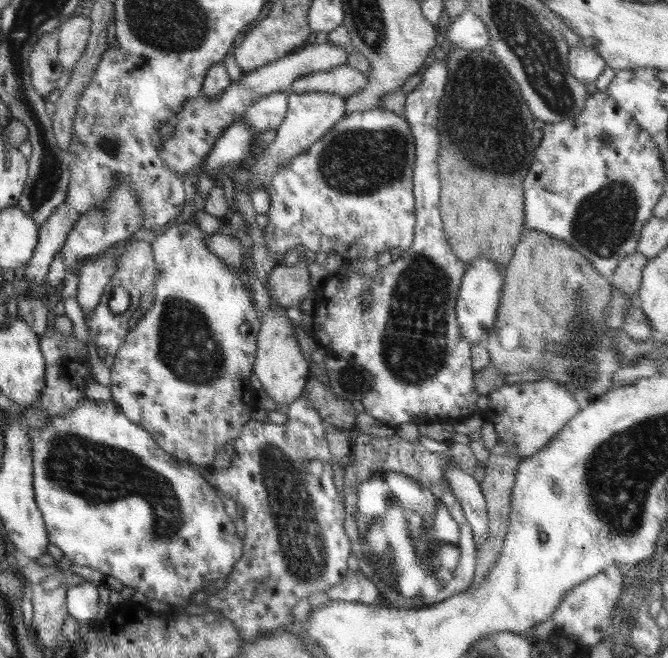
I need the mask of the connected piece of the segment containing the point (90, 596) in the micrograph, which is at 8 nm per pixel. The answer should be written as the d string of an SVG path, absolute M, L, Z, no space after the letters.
M82 582L79 585L72 584L67 590L67 613L76 618L81 625L86 625L98 614L99 610L98 586L90 582Z

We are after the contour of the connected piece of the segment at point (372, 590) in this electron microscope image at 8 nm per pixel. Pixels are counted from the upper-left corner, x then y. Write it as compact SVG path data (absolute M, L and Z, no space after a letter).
M350 570L346 578L342 578L338 584L326 590L329 600L338 602L352 602L362 604L374 604L378 598L378 590L372 580L364 576L364 570Z

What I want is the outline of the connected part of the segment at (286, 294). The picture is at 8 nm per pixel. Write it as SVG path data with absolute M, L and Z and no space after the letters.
M304 260L295 266L277 264L263 283L266 294L284 307L298 306L310 293L312 284Z

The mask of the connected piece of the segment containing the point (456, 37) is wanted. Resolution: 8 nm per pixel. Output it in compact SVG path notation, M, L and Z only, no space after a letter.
M469 9L444 30L446 44L470 51L487 50L488 34L478 16Z

